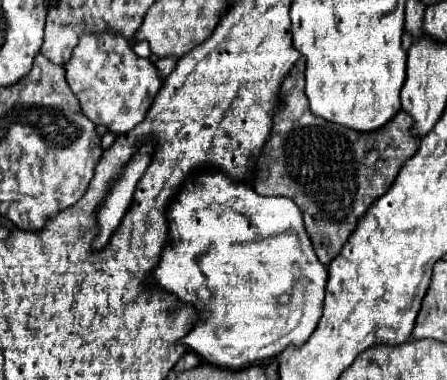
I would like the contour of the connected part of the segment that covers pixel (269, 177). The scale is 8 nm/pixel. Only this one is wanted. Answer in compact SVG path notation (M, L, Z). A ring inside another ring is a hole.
M301 57L281 85L279 95L285 109L273 117L271 137L257 161L253 189L263 197L285 195L295 201L313 249L319 261L327 265L339 255L363 213L387 193L401 165L419 149L421 141L413 133L413 117L407 111L399 111L379 133L355 133L315 117L305 97L303 65L305 59ZM373 149L379 151L379 159L367 167L363 157Z

